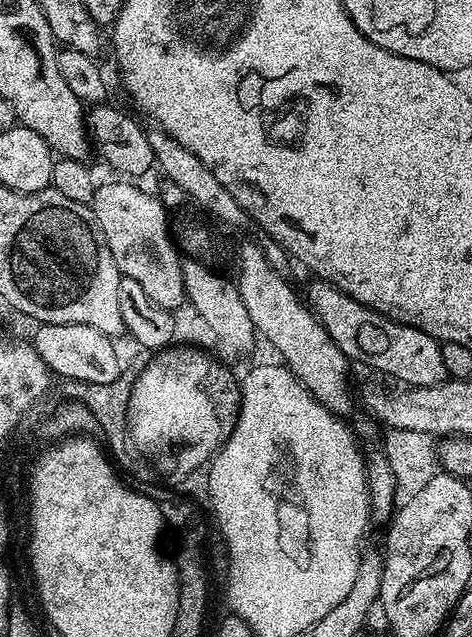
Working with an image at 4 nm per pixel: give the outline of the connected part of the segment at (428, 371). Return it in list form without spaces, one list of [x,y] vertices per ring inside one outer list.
[[[312,279],[308,285],[308,297],[306,293],[306,304],[312,310],[312,314],[320,320],[322,327],[338,343],[338,347],[347,355],[349,362],[361,361],[364,365],[369,365],[372,369],[377,369],[380,373],[385,373],[388,377],[393,377],[396,383],[407,387],[417,385],[418,387],[434,387],[441,385],[443,381],[449,380],[446,367],[442,364],[441,342],[431,337],[426,331],[415,329],[409,325],[398,323],[362,303],[358,303],[350,295],[346,295],[337,285],[331,285],[328,281]]]

